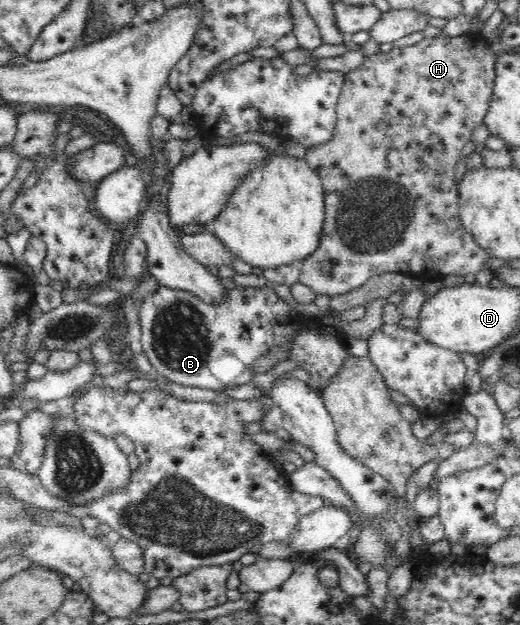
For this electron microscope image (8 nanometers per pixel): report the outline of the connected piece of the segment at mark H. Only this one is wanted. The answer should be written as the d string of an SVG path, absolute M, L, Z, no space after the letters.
M469 32L468 34L458 35L456 37L438 35L433 38L420 36L419 40L414 43L414 45L408 45L406 47L393 47L392 50L388 53L378 52L370 56L366 56L361 65L356 69L345 73L345 82L342 86L342 93L340 99L337 103L337 124L334 130L334 137L330 139L329 142L323 143L321 146L312 146L305 150L305 160L308 162L310 169L313 169L319 176L324 186L324 198L325 198L325 217L324 217L324 229L322 231L322 239L320 239L320 245L317 251L314 251L314 254L310 254L310 257L306 257L302 261L301 266L301 275L299 283L306 285L307 287L312 288L317 294L324 294L328 296L337 296L340 294L348 293L353 289L361 287L364 283L367 283L371 278L376 275L389 274L390 272L400 273L404 276L411 277L417 280L420 280L423 283L430 283L433 281L442 281L443 278L449 275L475 275L479 271L484 269L489 269L488 261L493 257L488 254L482 247L478 246L478 243L475 243L473 237L466 232L466 229L461 223L461 218L459 217L459 191L456 190L456 179L454 175L456 173L456 163L462 155L462 149L464 145L470 141L472 137L472 131L482 124L484 117L486 117L486 111L490 109L490 101L492 101L492 91L494 91L494 79L496 79L496 70L494 69L494 63L496 63L497 55L492 52L490 49L490 42L486 40L480 33Z

